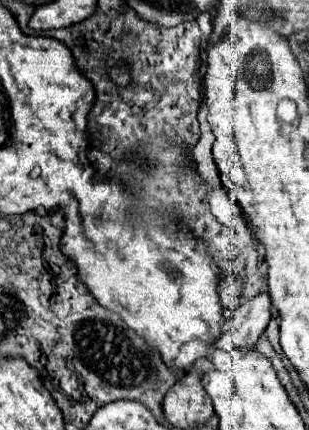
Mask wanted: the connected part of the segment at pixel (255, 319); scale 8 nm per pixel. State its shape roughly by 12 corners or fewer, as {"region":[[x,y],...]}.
{"region":[[269,291],[251,297],[235,311],[221,335],[221,349],[253,349],[265,331],[273,301]]}

